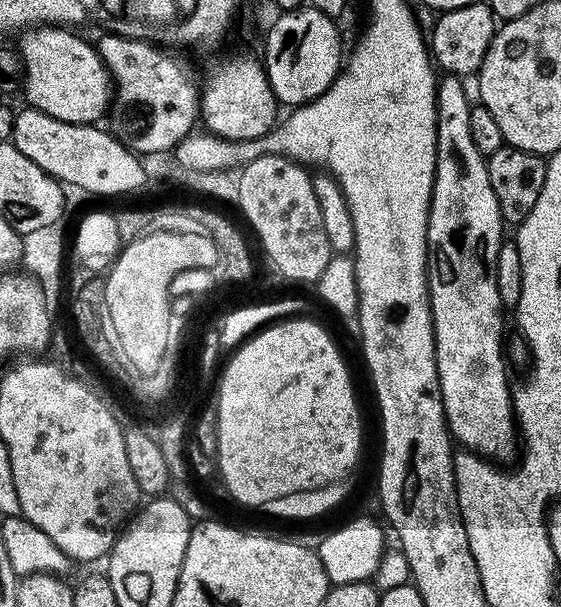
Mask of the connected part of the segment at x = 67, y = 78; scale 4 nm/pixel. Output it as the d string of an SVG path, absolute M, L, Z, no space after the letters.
M41 26L29 28L19 37L18 51L20 61L24 63L24 82L22 96L28 99L31 107L39 112L50 114L50 118L58 118L62 122L71 124L95 125L109 111L114 100L114 81L112 73L102 62L91 43L87 44L80 36L75 36L75 31L64 26Z

